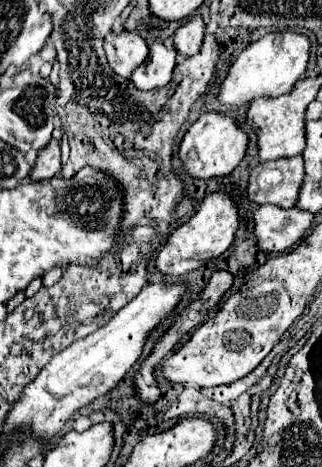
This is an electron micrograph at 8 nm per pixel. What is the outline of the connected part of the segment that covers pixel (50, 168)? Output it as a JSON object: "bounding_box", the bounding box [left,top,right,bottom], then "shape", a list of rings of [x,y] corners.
{"bounding_box":[29,138,61,182],"shape":[[[51,138],[49,144],[37,152],[37,162],[29,172],[29,178],[35,182],[51,180],[53,176],[59,174],[59,170],[61,170],[61,150],[59,142]]]}

